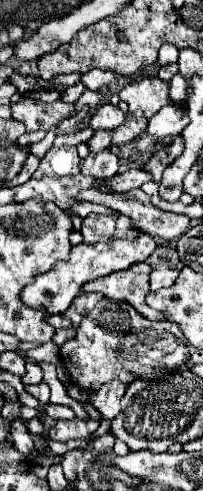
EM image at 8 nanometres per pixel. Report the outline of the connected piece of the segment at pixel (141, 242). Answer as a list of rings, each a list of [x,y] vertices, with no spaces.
[[[123,219],[123,231],[115,233],[113,241],[111,243],[95,243],[95,245],[75,245],[71,251],[69,251],[69,257],[55,263],[55,267],[51,267],[51,271],[47,273],[39,273],[35,275],[33,283],[29,283],[23,291],[21,291],[21,299],[23,299],[23,305],[31,307],[31,309],[39,309],[39,311],[45,311],[47,315],[53,315],[53,313],[63,313],[71,301],[79,295],[83,283],[87,281],[93,281],[97,277],[103,277],[103,275],[109,275],[113,271],[121,271],[121,269],[127,269],[131,267],[133,263],[137,261],[145,261],[157,247],[155,239],[151,239],[151,235],[137,235],[137,237],[127,237],[131,233],[125,233],[127,229],[131,229],[129,221]]]

